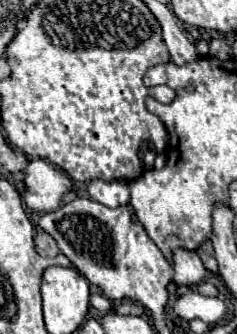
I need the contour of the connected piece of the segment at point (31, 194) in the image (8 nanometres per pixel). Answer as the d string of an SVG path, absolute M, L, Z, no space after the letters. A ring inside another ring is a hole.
M32 159L28 163L24 171L24 185L24 199L32 211L56 211L60 207L62 195L72 189L70 177L44 159Z

